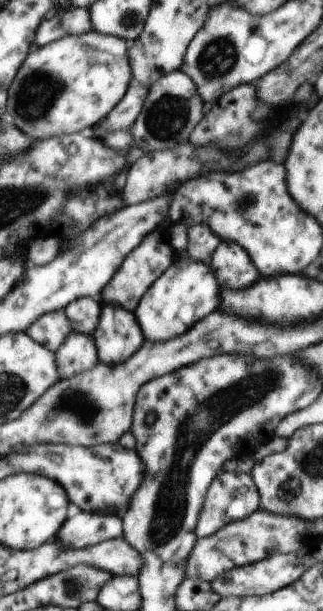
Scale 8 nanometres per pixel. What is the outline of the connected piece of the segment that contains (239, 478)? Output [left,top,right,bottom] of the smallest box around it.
[195,469,260,537]

